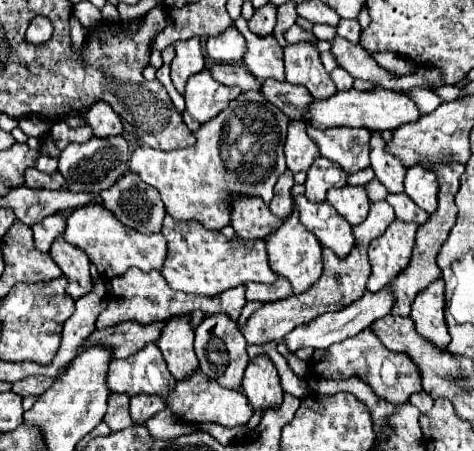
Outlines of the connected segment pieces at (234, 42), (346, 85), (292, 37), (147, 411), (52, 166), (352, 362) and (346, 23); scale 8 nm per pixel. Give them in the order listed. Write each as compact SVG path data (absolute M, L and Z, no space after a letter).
M233 25L207 41L207 53L217 63L241 63L245 51L245 39Z
M337 67L335 71L331 71L331 79L335 81L335 85L337 85L339 91L353 89L353 77L345 69L341 69L341 67Z
M289 29L289 31L285 31L285 39L287 39L287 43L297 43L297 41L317 41L311 33L307 33L305 29Z
M139 393L131 397L131 415L137 423L143 423L145 419L153 417L157 411L161 411L165 407L163 399L159 395L147 395L147 393Z
M41 153L41 157L37 159L37 169L43 173L55 173L57 171L57 159L51 159L49 155Z
M369 329L357 333L351 339L345 339L343 343L335 343L329 349L317 349L313 353L313 369L321 379L349 379L353 375L361 377L373 387L379 397L395 405L409 401L413 393L421 391L421 377L417 365L407 355L385 349L379 337Z
M341 19L337 25L337 35L345 37L351 43L357 43L359 35L361 35L361 25L357 21L349 21L349 19Z

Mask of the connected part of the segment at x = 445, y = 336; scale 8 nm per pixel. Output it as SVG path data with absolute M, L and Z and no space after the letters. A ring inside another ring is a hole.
M439 279L429 291L421 291L411 307L411 319L415 321L417 333L439 351L447 351L451 337L445 325L445 283Z

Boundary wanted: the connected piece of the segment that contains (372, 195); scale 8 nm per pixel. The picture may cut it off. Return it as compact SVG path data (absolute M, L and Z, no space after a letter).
M377 179L369 181L369 183L365 185L365 191L367 191L367 197L369 197L371 203L375 203L375 201L383 201L383 199L387 197L385 187L383 187L381 183L377 183Z

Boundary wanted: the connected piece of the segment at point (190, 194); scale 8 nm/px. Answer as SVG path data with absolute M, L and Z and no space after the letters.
M247 91L241 93L217 119L211 119L209 123L201 125L201 129L195 133L197 143L187 149L173 149L173 151L157 151L151 147L139 147L133 151L129 159L129 171L137 173L141 181L155 187L161 193L161 199L165 203L167 215L171 215L177 223L179 221L199 221L205 229L219 231L231 221L231 199L233 197L261 197L267 205L273 199L273 185L279 179L281 171L287 169L285 155L283 155L283 143L287 137L287 125L289 119L283 111L277 111L277 107L269 107L265 103L265 97L259 91Z

